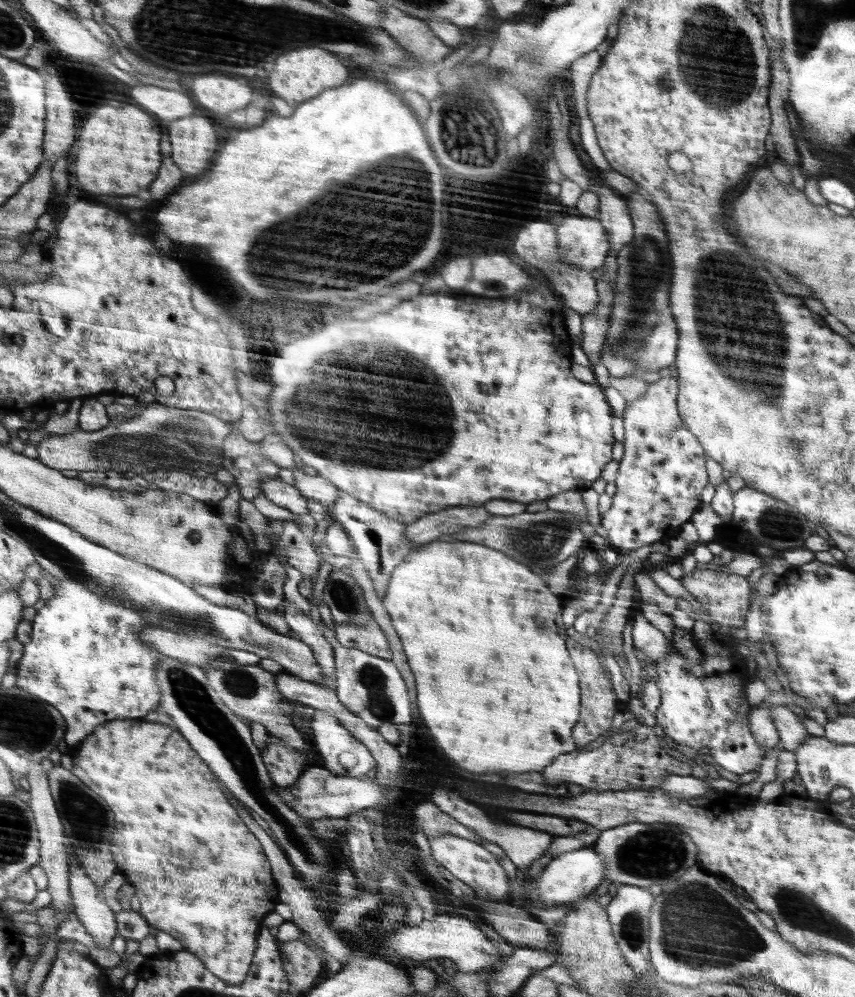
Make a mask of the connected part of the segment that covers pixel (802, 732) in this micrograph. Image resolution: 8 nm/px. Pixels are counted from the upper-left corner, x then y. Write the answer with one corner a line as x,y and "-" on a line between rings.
772,705
770,719
778,729
780,743
785,747
785,750
796,750
800,744
804,744
804,740
810,735
800,721
801,716
796,715
787,707

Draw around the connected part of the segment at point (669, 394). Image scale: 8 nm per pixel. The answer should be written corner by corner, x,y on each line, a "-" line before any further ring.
660,377
660,379
654,383
648,385
648,389
644,394
640,395
638,399
627,402
626,409
624,409
624,456
618,462
619,469
617,472
615,484
616,492
612,496
612,504
610,510
601,516
602,528
608,533
608,543
611,548
619,551
620,553
628,553
635,551
642,546
652,546
652,542
664,538
664,536
672,536
673,538
678,537
680,534
680,526
684,522
690,522
690,516
694,513
694,510
700,506
700,492
702,488
708,484
708,476
706,476
706,468
704,468
704,462
706,462
707,454
704,454
703,445
700,444
698,437
687,427
687,423
680,416
678,407
678,396
679,396
679,381
676,377

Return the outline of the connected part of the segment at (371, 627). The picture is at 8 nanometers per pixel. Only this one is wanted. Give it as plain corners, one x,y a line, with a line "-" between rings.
372,617
362,626
358,624
335,625
335,632
335,638
342,646
356,648
383,660
391,660
388,639

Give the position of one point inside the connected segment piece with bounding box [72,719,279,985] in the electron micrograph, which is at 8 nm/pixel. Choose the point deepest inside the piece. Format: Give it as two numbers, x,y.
179,840

